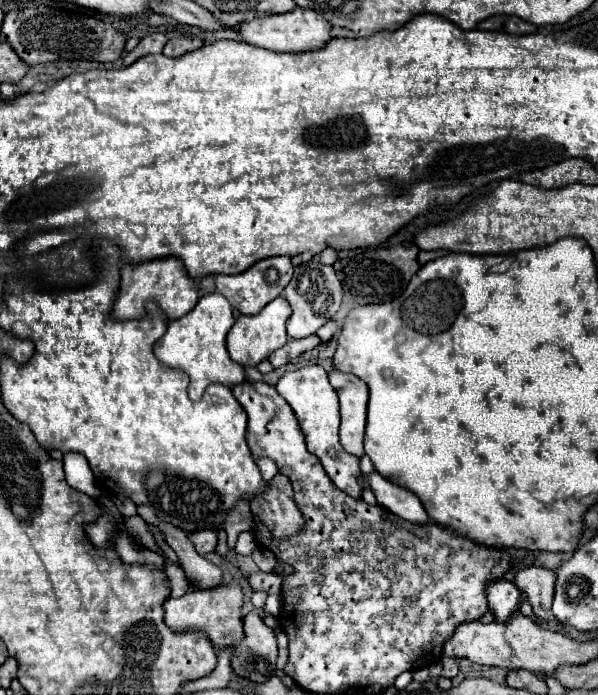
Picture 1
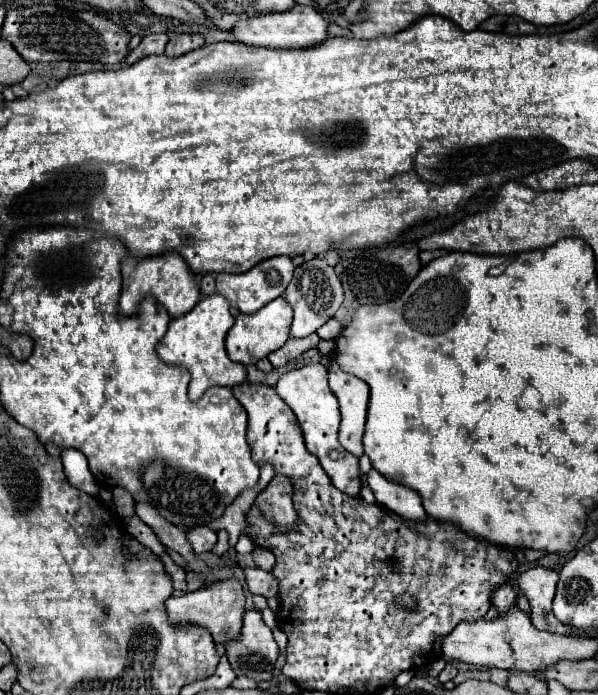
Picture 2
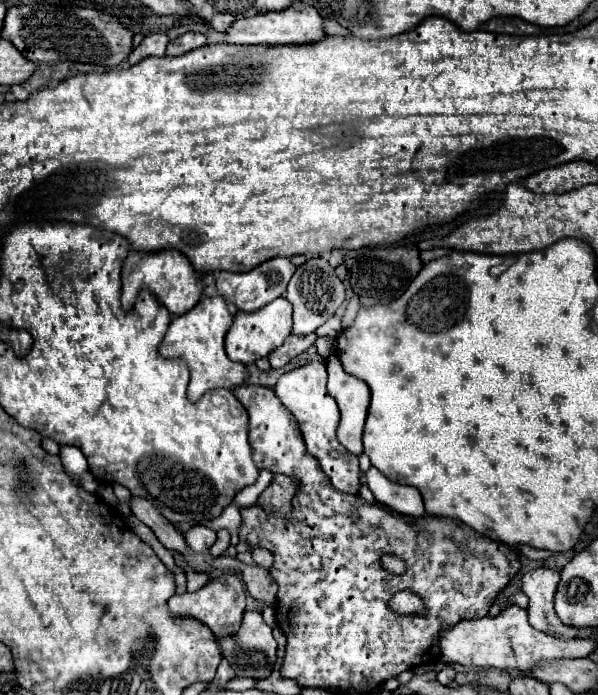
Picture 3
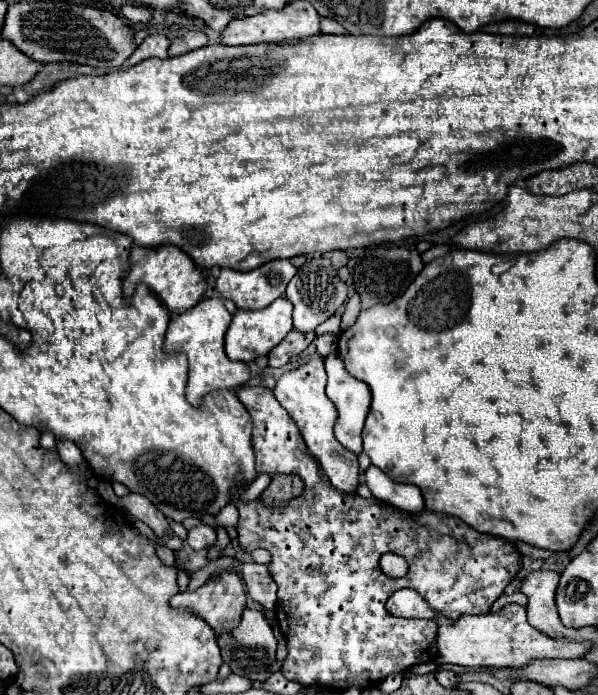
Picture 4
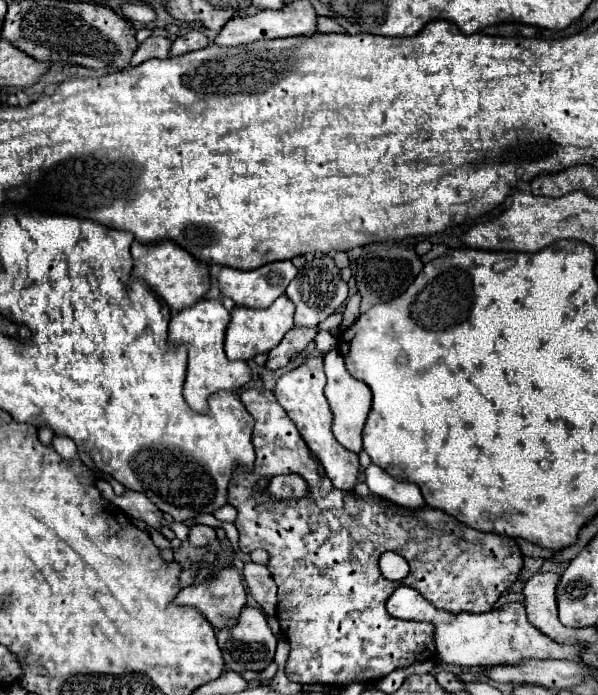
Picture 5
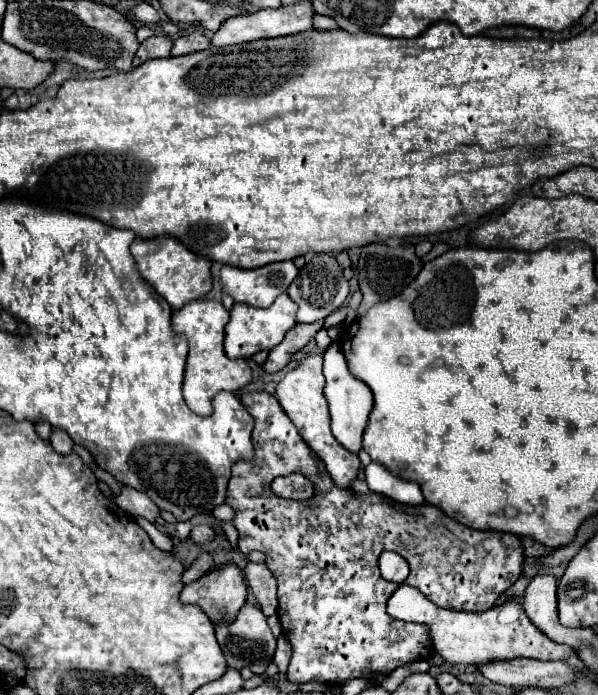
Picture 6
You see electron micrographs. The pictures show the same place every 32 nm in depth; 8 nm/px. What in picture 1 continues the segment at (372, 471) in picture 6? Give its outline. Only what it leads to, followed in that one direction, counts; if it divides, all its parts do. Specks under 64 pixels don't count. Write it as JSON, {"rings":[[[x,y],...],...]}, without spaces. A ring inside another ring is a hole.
{"rings":[[[372,472],[368,476],[368,482],[370,482],[370,488],[372,488],[378,504],[388,508],[392,514],[396,514],[408,522],[414,522],[414,524],[428,522],[428,514],[426,514],[420,498],[414,492],[408,492],[406,488],[388,482],[378,472]]]}

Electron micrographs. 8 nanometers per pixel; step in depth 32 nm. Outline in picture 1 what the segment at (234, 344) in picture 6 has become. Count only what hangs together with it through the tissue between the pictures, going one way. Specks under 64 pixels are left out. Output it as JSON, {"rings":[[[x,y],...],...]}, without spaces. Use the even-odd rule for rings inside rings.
{"rings":[[[278,296],[276,300],[266,304],[258,314],[238,316],[236,324],[230,328],[230,332],[226,336],[226,348],[228,348],[230,358],[242,366],[256,366],[258,362],[266,360],[274,350],[278,350],[280,346],[286,344],[286,340],[288,340],[286,322],[288,322],[290,314],[292,314],[290,304],[282,296]]]}

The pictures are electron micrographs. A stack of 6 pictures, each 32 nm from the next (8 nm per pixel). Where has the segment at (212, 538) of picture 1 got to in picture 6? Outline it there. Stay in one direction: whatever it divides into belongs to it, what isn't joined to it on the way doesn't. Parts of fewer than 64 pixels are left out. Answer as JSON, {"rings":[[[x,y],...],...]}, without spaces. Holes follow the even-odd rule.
{"rings":[[[200,524],[200,526],[196,526],[194,530],[192,530],[192,540],[196,542],[196,544],[204,544],[204,542],[210,542],[212,538],[214,538],[214,530],[210,528],[210,526],[206,526],[206,524]]]}

